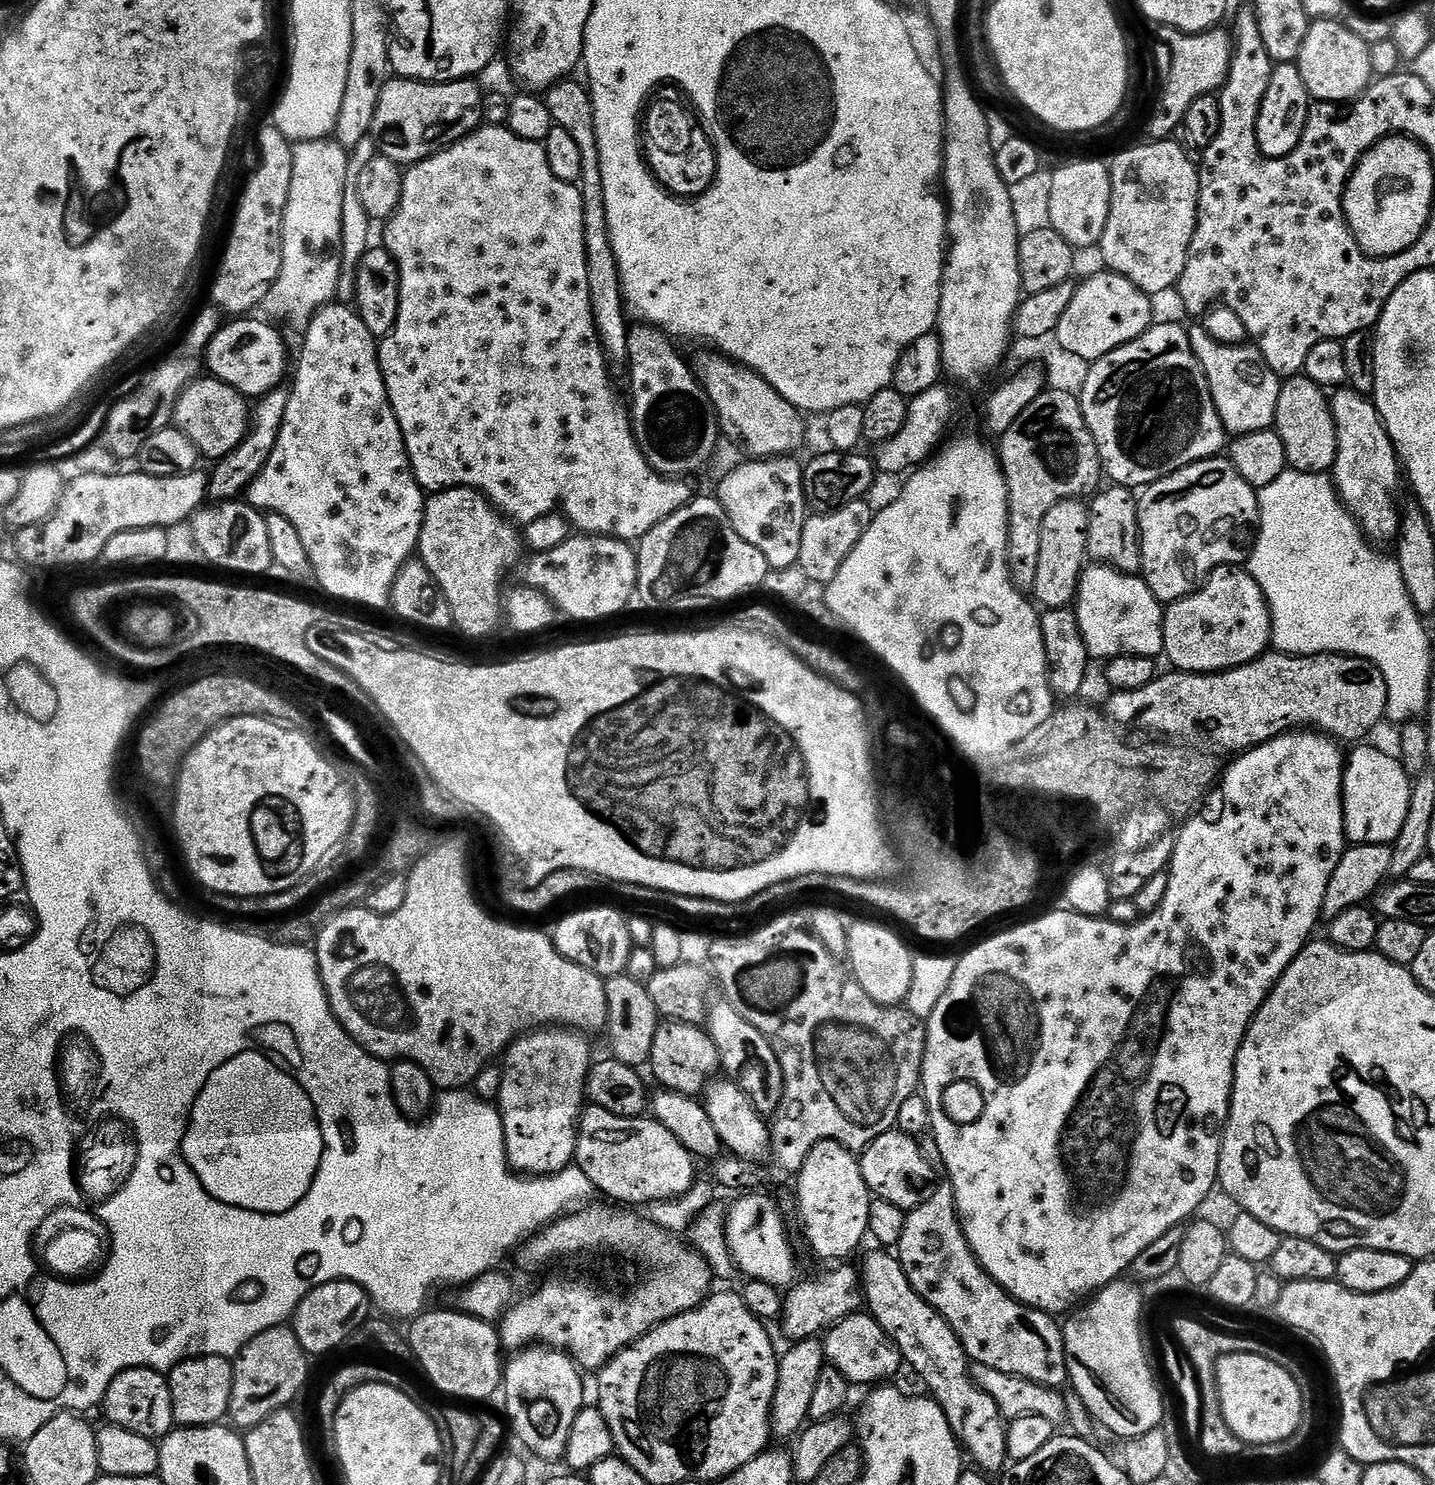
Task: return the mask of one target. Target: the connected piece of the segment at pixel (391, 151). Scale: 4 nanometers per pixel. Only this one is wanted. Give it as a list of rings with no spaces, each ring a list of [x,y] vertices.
[[[403,78],[389,79],[381,97],[378,98],[377,110],[373,116],[371,135],[376,139],[379,155],[390,158],[401,166],[411,166],[419,160],[433,156],[435,152],[443,152],[452,144],[463,140],[477,128],[481,127],[484,120],[485,93],[480,92],[472,78],[462,80],[446,80],[443,82],[429,82],[426,80],[406,80]]]

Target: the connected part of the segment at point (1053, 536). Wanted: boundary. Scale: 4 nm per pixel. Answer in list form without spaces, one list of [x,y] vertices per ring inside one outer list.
[[[1073,498],[1058,502],[1058,506],[1050,506],[1050,514],[1042,518],[1042,550],[1038,550],[1038,578],[1034,578],[1032,587],[1035,603],[1041,609],[1068,608],[1076,599],[1080,573],[1086,567],[1088,556],[1088,510],[1089,505],[1083,499]]]

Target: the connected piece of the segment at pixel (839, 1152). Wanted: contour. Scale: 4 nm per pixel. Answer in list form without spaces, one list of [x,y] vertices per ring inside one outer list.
[[[833,1140],[818,1142],[818,1146],[814,1146],[814,1150],[810,1150],[810,1154],[795,1180],[796,1200],[800,1203],[800,1220],[804,1223],[804,1236],[808,1239],[813,1254],[820,1260],[847,1261],[848,1255],[863,1242],[864,1236],[866,1240],[869,1235],[868,1219],[870,1218],[870,1206],[874,1199],[862,1178],[857,1153],[852,1152],[849,1148],[843,1148]]]

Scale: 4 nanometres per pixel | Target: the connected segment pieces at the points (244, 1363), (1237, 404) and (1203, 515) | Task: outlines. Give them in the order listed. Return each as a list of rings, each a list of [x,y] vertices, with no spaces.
[[[291,1327],[271,1328],[258,1334],[234,1357],[232,1393],[228,1416],[237,1429],[258,1426],[270,1414],[287,1409],[288,1404],[304,1388],[308,1380],[310,1357]]]
[[[1202,326],[1188,328],[1188,337],[1194,354],[1206,374],[1214,406],[1224,423],[1224,431],[1235,438],[1254,434],[1258,430],[1269,430],[1275,425],[1278,410],[1278,394],[1281,377],[1270,370],[1260,349],[1251,343],[1223,344],[1211,336]]]
[[[1228,458],[1199,460],[1139,493],[1140,563],[1150,590],[1162,602],[1191,596],[1217,568],[1244,566],[1256,549],[1260,498]]]

